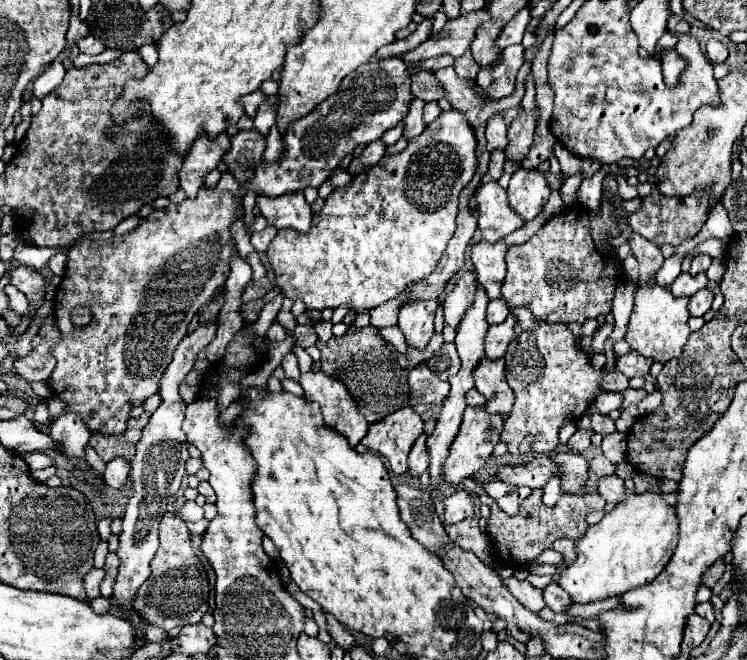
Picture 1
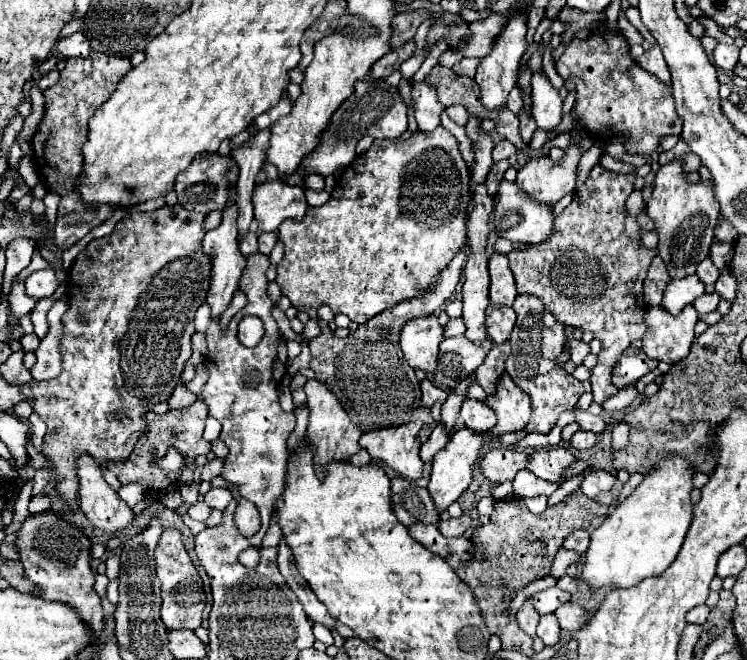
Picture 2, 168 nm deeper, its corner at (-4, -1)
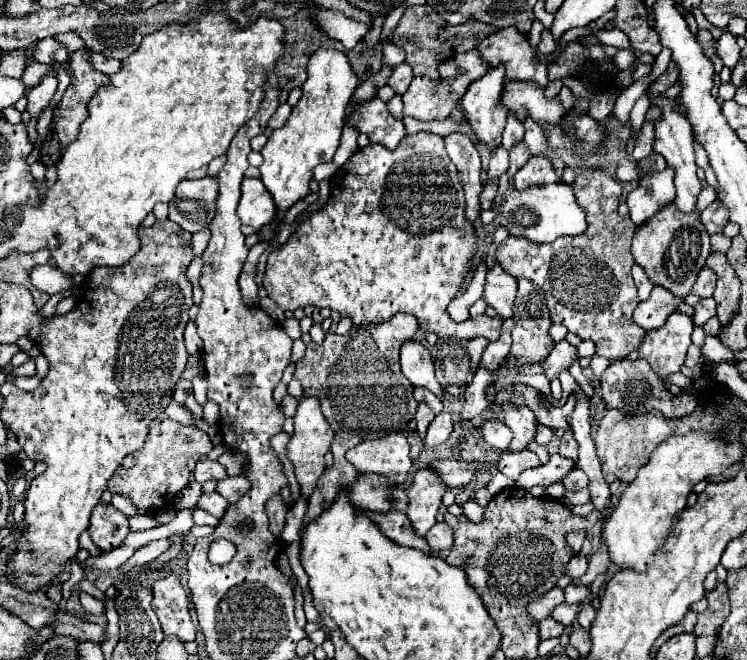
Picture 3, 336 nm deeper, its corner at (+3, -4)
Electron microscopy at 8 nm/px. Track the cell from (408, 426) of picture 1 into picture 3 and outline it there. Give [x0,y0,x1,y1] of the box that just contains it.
[347,432,411,484]

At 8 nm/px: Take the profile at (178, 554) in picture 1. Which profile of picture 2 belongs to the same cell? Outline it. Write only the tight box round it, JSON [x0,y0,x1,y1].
[156,529,206,631]

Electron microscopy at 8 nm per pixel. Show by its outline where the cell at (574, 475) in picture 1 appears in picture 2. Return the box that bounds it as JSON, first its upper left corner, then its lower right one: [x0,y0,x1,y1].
[528,447,576,483]

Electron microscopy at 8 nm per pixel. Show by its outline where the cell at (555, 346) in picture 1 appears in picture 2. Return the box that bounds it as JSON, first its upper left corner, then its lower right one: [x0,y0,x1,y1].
[506,293,590,435]

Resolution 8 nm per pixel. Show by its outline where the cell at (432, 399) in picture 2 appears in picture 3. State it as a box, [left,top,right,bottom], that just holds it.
[415,402,435,438]

